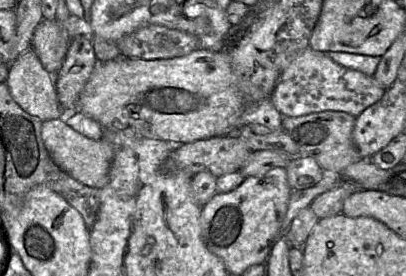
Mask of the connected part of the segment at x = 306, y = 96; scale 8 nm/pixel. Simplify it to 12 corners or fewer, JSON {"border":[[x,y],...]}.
{"border":[[308,47],[270,99],[283,116],[357,117],[385,91]]}

